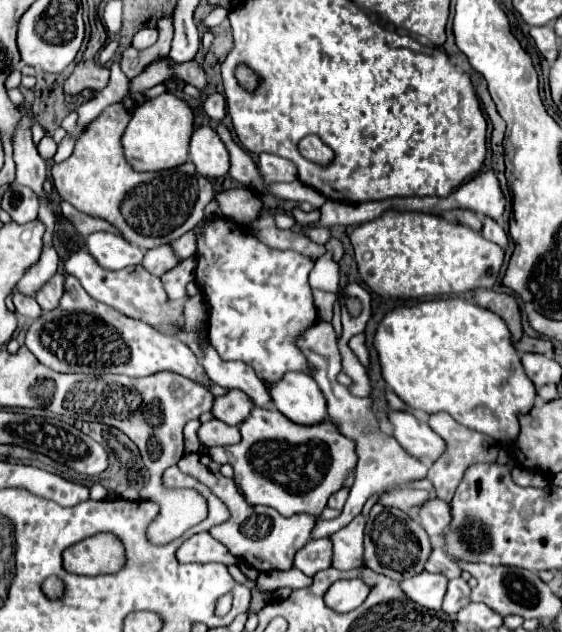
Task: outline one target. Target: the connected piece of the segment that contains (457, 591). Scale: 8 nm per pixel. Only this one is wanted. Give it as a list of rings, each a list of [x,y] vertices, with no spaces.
[[[454,578],[448,582],[448,590],[444,596],[442,610],[446,614],[458,614],[464,606],[470,604],[470,586],[462,578]]]

